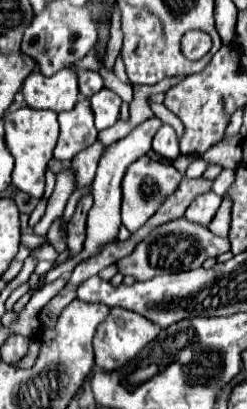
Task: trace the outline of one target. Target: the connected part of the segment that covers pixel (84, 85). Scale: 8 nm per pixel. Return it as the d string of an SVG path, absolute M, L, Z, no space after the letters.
M77 71L79 89L85 97L93 97L103 87L103 77L97 75L97 71Z

